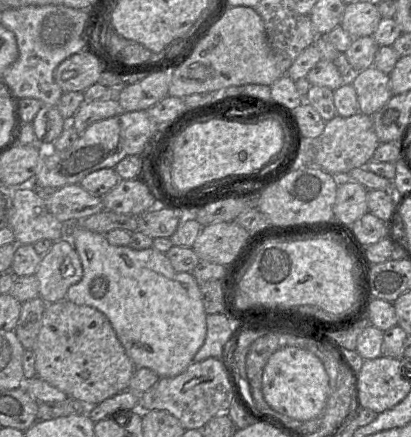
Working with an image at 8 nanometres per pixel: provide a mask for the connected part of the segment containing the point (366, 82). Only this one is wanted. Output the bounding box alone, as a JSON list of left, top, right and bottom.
[347,65,393,115]

